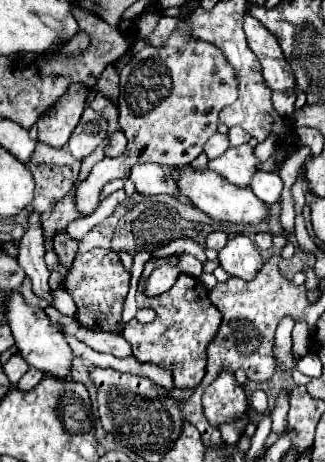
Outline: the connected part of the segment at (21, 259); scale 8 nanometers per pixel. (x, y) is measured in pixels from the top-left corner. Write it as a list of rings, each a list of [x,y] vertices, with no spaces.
[[[38,214],[30,216],[30,226],[24,232],[20,240],[20,254],[18,254],[18,264],[26,272],[26,276],[32,282],[32,290],[38,298],[44,298],[52,306],[52,290],[48,286],[50,270],[44,264],[44,238],[42,238],[42,228],[40,228],[40,218]]]

